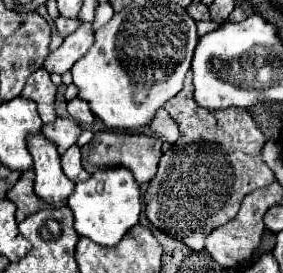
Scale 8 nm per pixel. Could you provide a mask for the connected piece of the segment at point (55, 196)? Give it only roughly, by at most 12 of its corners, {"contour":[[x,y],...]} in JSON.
{"contour":[[43,134],[27,138],[35,194],[65,202],[75,182],[63,174],[55,144]]}

